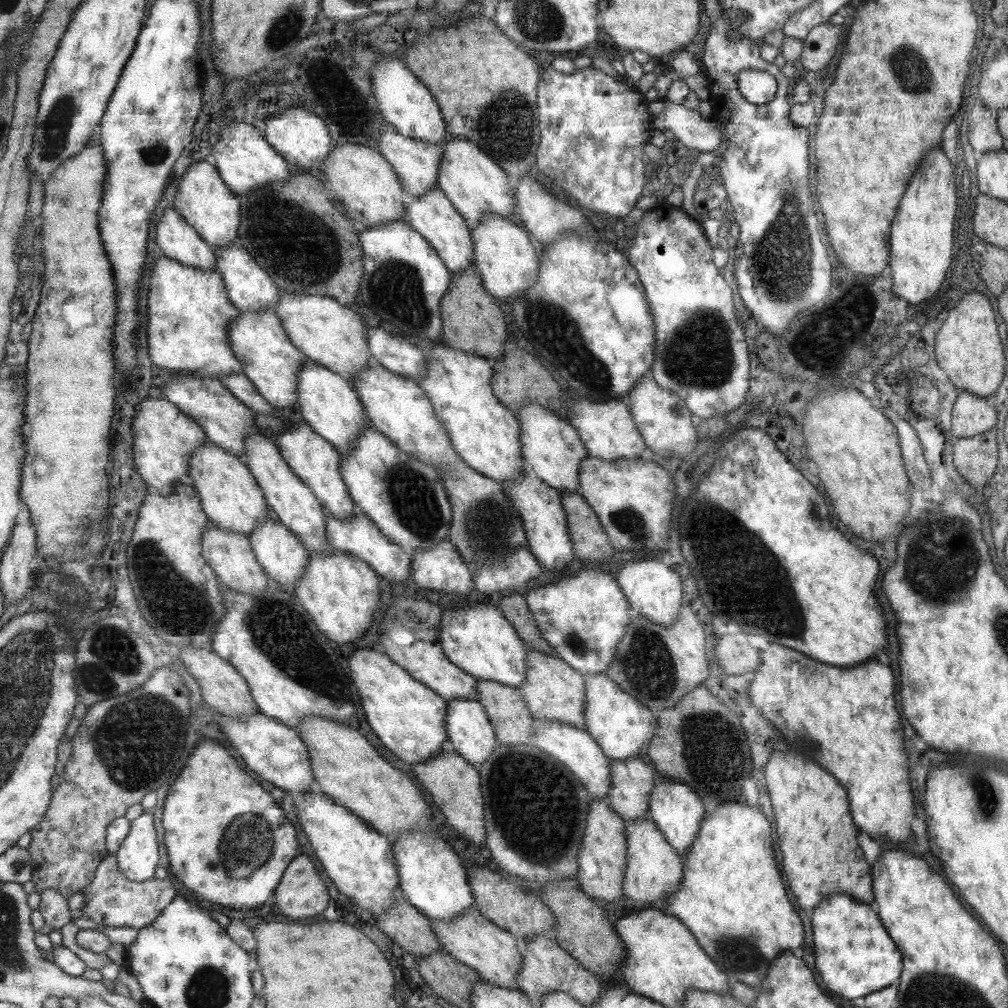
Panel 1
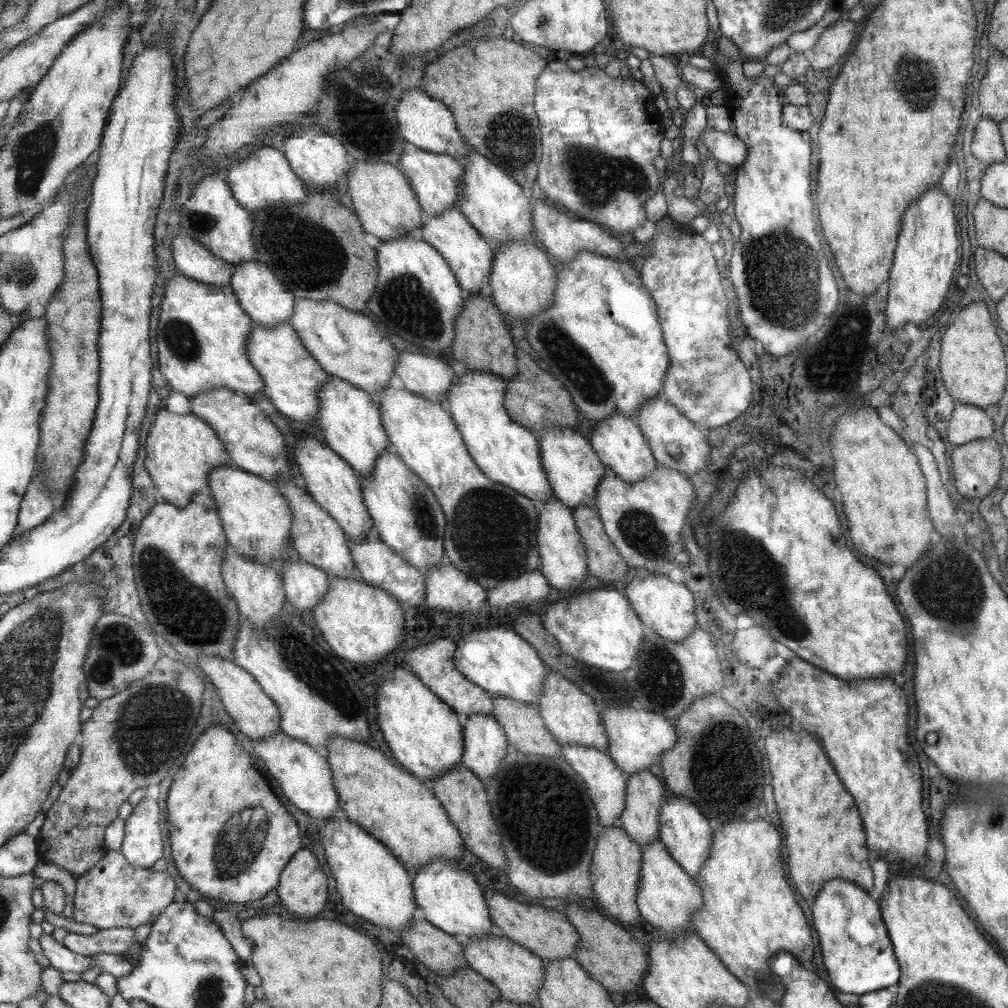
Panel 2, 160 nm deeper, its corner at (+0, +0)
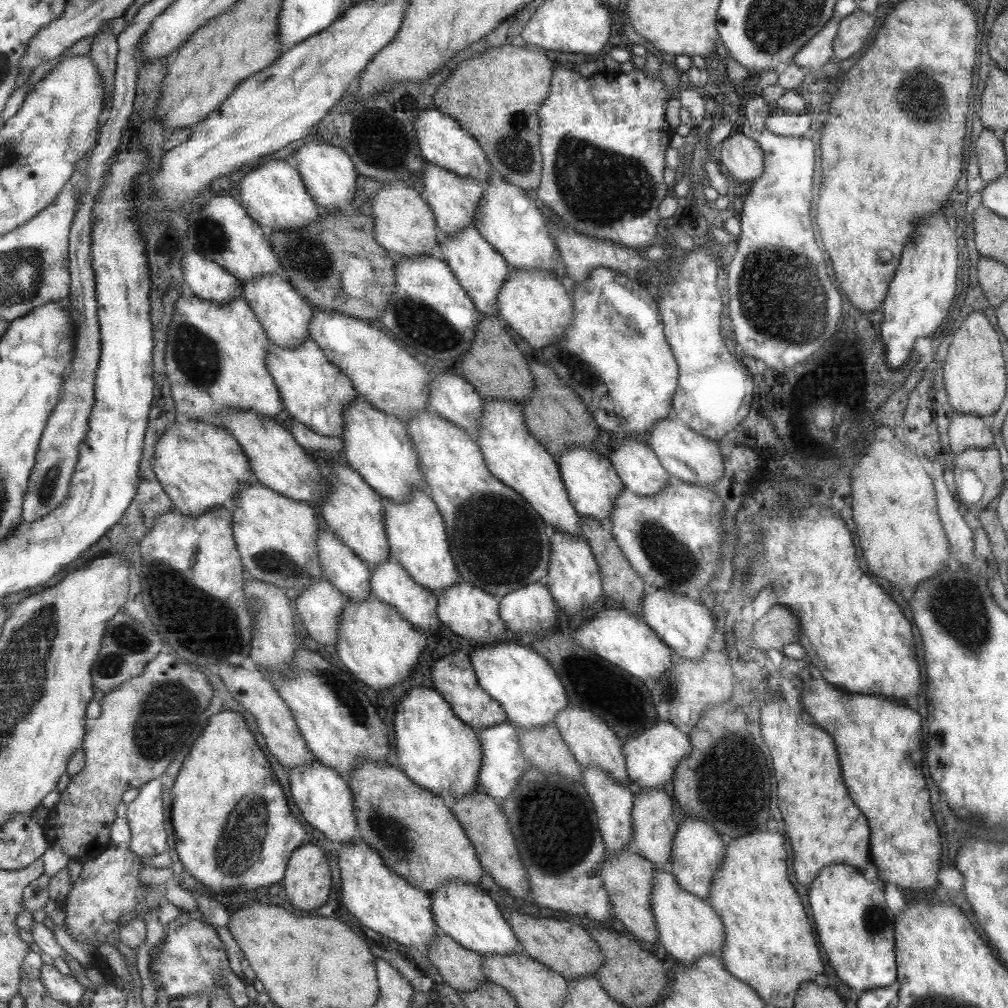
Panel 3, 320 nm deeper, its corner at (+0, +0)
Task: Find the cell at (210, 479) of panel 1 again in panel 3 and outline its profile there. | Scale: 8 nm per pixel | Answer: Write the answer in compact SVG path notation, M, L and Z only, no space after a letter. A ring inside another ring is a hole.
M253 482L249 486L244 486L238 492L230 506L233 510L233 530L237 541L237 546L244 562L247 573L257 581L275 585L285 591L301 595L305 589L311 585L327 579L324 573L324 566L319 558L317 541L319 541L319 531L325 526L321 516L317 515L315 509L308 506L305 502L299 502L292 498L287 498L279 494L276 490L266 487L261 482Z

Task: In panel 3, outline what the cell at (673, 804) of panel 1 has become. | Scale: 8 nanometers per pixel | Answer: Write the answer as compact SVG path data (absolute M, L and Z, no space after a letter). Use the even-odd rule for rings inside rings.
M683 816L680 829L674 834L668 870L675 875L681 890L707 900L714 875L720 870L725 857L725 842L717 830L701 819Z

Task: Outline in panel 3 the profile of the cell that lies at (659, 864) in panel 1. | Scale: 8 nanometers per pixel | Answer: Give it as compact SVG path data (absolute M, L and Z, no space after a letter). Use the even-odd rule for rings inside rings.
M667 868L654 871L654 888L650 903L659 938L658 949L668 960L690 966L704 954L717 954L726 941L726 930L720 915L713 910L708 900L697 898L687 890L681 890L679 883Z

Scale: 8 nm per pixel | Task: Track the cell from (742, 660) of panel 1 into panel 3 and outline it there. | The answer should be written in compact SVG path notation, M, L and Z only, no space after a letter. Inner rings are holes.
M775 603L754 622L750 640L760 651L767 651L770 648L780 651L785 644L798 642L799 619L782 604Z

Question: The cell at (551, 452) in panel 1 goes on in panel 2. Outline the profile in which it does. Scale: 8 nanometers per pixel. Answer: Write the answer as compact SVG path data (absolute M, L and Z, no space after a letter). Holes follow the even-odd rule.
M544 428L536 435L539 442L541 462L550 482L555 498L572 511L578 506L596 509L596 493L598 484L607 468L592 449L591 442L576 429Z

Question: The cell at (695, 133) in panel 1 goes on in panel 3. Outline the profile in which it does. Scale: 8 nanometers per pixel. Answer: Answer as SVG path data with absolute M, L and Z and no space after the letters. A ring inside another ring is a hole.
M741 132L722 140L719 160L735 182L753 182L764 172L764 151Z

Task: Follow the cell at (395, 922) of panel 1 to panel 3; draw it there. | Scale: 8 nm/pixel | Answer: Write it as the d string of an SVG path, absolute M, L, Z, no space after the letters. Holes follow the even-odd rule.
M444 932L433 941L426 956L441 974L443 980L458 992L473 992L481 988L486 982L490 982L490 978L484 971L485 957L474 950L465 948L459 944L453 937Z

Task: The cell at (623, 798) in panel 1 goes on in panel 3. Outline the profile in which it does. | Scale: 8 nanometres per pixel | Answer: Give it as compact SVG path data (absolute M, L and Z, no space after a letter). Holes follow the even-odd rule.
M659 787L634 789L632 802L633 833L631 846L643 858L653 863L656 870L668 868L674 834L677 832L677 820L673 816L673 804L667 802L667 792L659 792Z

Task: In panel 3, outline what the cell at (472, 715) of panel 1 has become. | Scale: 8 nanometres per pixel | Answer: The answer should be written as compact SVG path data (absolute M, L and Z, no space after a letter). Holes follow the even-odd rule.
M503 722L478 730L478 735L484 748L484 764L480 774L481 789L491 795L497 803L503 804L503 801L514 793L516 782L524 776L528 766L518 742L517 730L512 722Z

